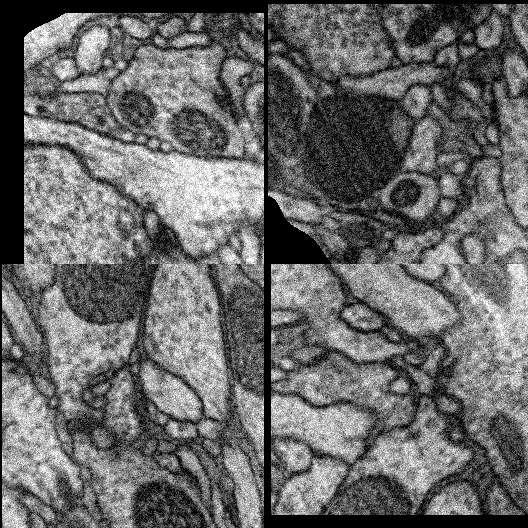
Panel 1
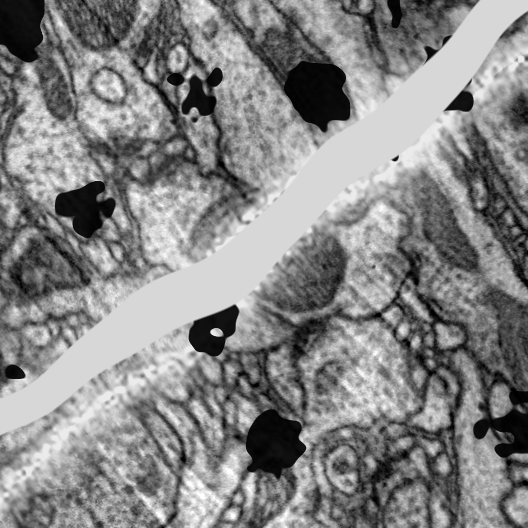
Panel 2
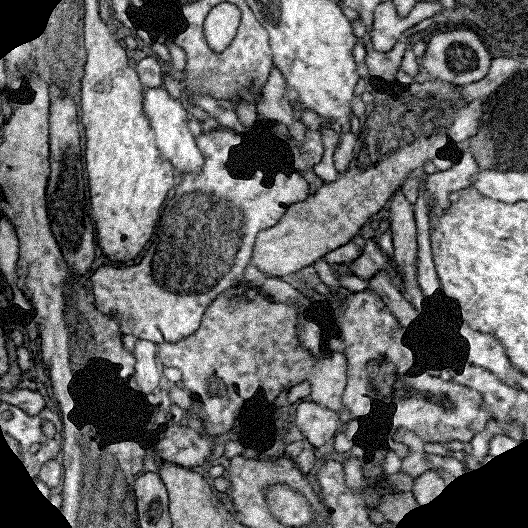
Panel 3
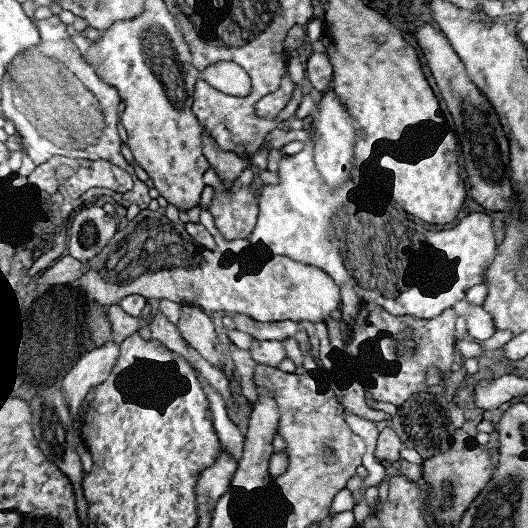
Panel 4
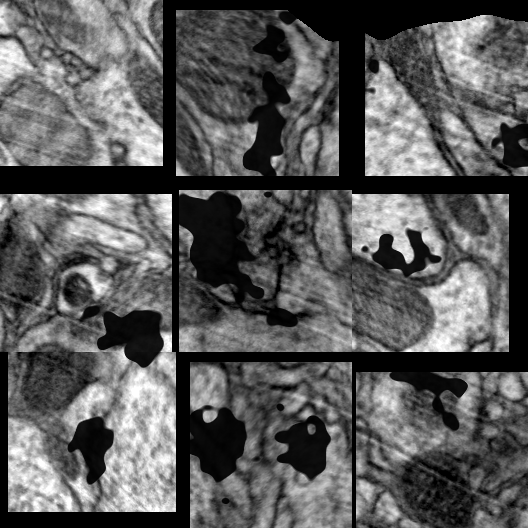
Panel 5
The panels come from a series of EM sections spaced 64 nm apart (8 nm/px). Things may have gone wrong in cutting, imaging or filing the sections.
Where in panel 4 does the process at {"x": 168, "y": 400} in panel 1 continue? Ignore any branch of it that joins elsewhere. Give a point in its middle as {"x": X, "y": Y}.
{"x": 334, "y": 142}

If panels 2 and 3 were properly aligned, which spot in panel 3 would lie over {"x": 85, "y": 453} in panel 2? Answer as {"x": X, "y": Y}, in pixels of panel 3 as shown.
{"x": 496, "y": 246}

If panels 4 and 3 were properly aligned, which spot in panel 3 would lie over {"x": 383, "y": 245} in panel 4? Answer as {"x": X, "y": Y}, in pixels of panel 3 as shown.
{"x": 186, "y": 247}

